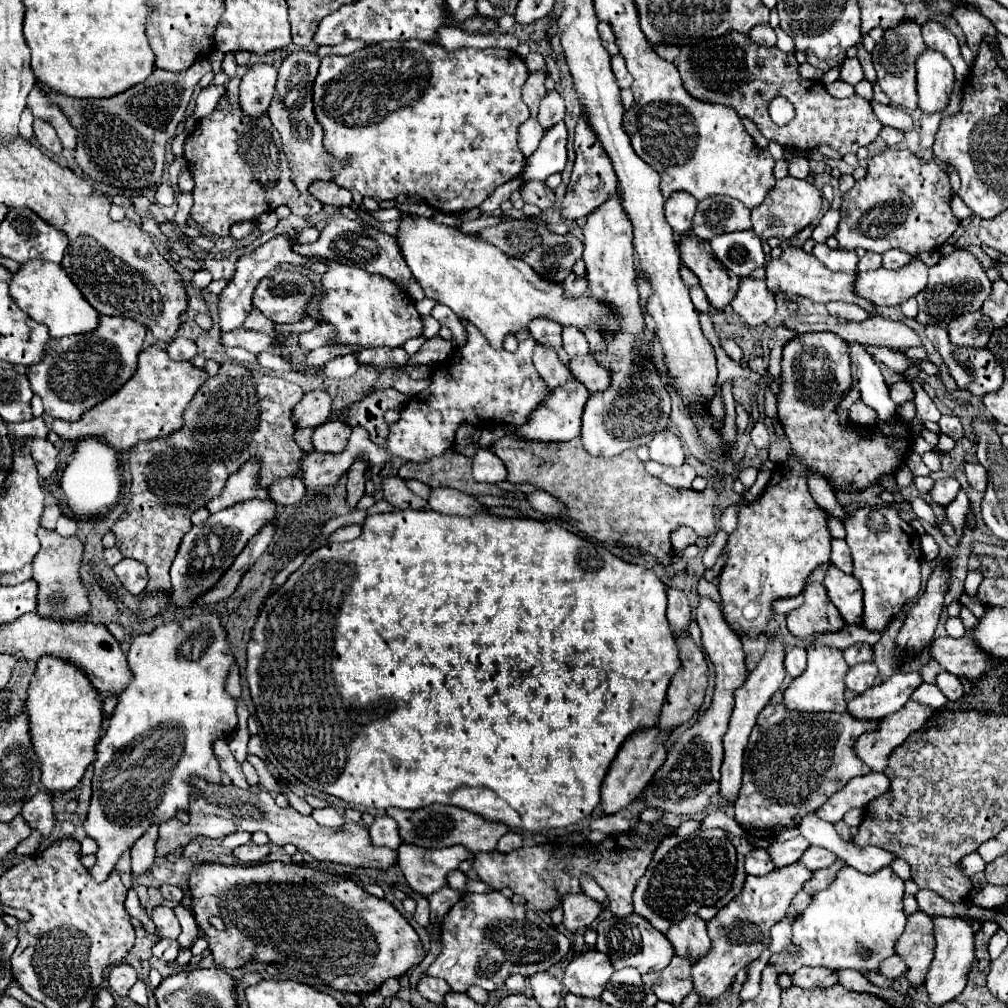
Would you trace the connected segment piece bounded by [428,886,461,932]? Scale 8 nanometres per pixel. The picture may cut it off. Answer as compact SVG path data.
M447 886L428 897L430 904L430 923L440 932L445 914L461 898L461 892Z

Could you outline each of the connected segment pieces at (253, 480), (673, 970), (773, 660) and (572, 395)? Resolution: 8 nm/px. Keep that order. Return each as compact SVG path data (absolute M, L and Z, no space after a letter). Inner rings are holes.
M250 458L250 462L244 462L244 466L226 480L222 494L210 500L206 508L214 514L218 510L246 502L250 498L262 498L262 500L268 498L268 490L258 486L258 458Z
M674 954L672 962L662 972L648 972L642 978L644 984L658 996L658 1000L670 1002L672 1006L680 1006L684 996L694 990L690 970L692 964L686 962L686 958L678 958Z
M774 638L766 650L766 654L762 656L760 664L750 672L748 680L744 682L744 686L740 686L734 692L734 712L730 716L730 728L724 736L724 760L722 760L722 778L720 778L720 794L724 794L726 800L736 800L738 790L740 790L740 780L742 780L742 754L748 742L748 736L756 724L756 716L758 712L768 704L770 696L780 688L782 680L784 680L784 648L780 644L778 638Z
M574 378L568 380L566 384L562 384L560 388L552 390L552 394L548 396L548 400L544 400L530 416L526 426L518 428L518 434L524 438L536 438L536 440L572 440L576 436L580 436L580 428L582 428L582 410L586 406L586 398L590 396L590 392L586 390L586 386L582 386L582 382L576 382Z

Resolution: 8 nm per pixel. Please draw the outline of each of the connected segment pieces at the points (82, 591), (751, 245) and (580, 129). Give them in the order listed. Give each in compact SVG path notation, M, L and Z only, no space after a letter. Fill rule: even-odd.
M38 530L40 552L34 558L34 580L38 582L38 608L36 612L52 620L74 620L90 610L88 590L82 586L78 570L82 562L82 542L76 536L60 536L52 530Z
M726 232L710 240L716 258L736 276L750 276L752 270L766 264L762 240L752 232Z
M582 114L578 118L576 136L574 136L574 150L576 150L576 162L574 162L572 178L568 182L566 198L560 208L562 216L570 218L570 220L584 218L592 210L596 210L602 202L606 202L610 194L614 194L618 190L618 180L614 178L614 170L610 170L610 158L606 158L606 152L602 150L598 136L594 134L592 126L586 122L586 114Z

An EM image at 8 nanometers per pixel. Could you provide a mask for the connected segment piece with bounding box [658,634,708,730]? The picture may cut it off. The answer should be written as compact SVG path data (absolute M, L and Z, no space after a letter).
M674 634L674 642L678 646L682 666L674 674L674 678L668 686L668 692L666 692L666 702L662 706L660 722L658 722L662 730L676 728L682 722L688 722L694 716L694 712L700 708L700 704L704 700L704 690L706 690L706 684L708 684L708 664L706 664L704 654L694 646L694 642L690 638L678 638L678 634Z

